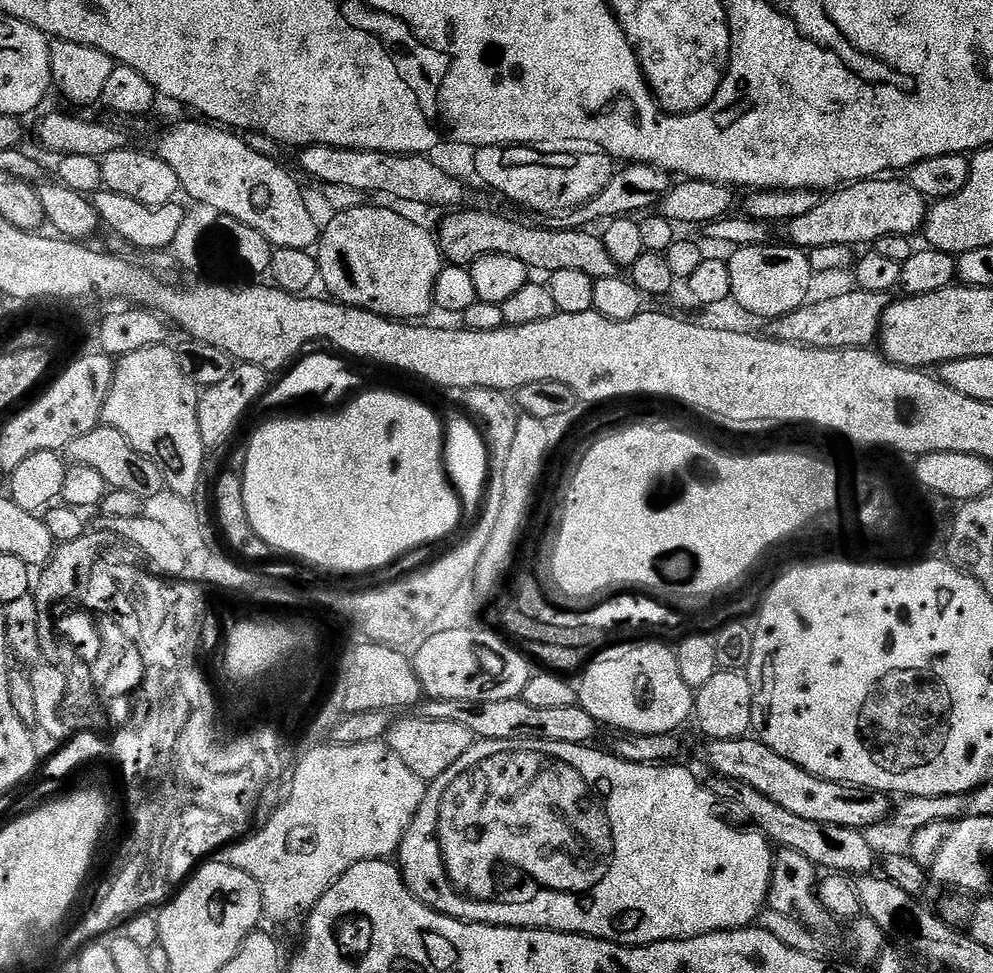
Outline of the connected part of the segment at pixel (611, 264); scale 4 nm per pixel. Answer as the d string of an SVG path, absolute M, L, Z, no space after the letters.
M468 208L463 210L452 210L443 217L443 221L438 228L438 243L443 259L452 266L470 266L478 258L483 256L509 256L518 258L529 270L536 268L543 274L551 274L558 270L582 270L582 274L592 277L593 280L610 278L617 275L618 267L610 254L607 253L606 246L603 245L599 235L591 236L591 231L577 230L575 228L531 228L528 224L523 224L520 220L511 220L508 216L499 216L496 212L483 212L480 208Z

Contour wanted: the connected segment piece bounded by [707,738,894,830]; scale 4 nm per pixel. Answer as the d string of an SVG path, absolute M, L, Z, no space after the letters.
M759 738L713 740L707 746L708 764L716 771L717 777L737 780L758 790L758 794L770 798L770 802L778 802L782 810L798 814L798 818L806 818L819 824L865 830L887 821L893 811L894 804L889 793L873 792L870 788L854 788L851 784L835 784L818 778L802 770L794 762L774 754L774 750L767 748Z

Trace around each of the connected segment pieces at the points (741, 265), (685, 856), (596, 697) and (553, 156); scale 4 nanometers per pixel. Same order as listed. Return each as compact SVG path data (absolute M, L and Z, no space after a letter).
M773 246L737 247L732 257L727 257L726 263L730 270L731 299L736 300L740 308L745 308L752 316L765 316L765 321L771 322L778 316L785 316L794 310L804 307L813 275L808 261L808 252L797 247L772 248Z
M482 740L482 741L479 741L479 742L476 742L476 743L473 743L473 745L472 745L472 748L471 748L471 749L470 749L470 750L466 750L466 754L462 754L462 758L458 758L458 762L454 762L454 766L450 766L450 770L446 770L446 774L442 774L442 775L441 775L441 776L439 776L439 778L438 778L438 779L436 779L436 780L434 780L434 781L431 781L431 783L429 783L429 784L428 784L428 785L427 785L427 788L426 788L426 791L425 791L425 793L424 793L424 801L423 801L423 802L422 802L422 806L421 806L421 807L420 807L420 809L419 809L419 810L418 810L418 814L417 814L417 815L416 815L416 817L415 817L415 818L414 818L414 822L413 822L413 823L412 823L412 825L411 825L411 826L410 826L410 830L406 830L406 834L405 834L405 835L404 835L404 837L403 837L403 838L402 838L402 842L401 842L401 843L400 843L400 850L399 850L399 853L398 853L398 867L399 867L399 870L400 870L400 872L401 872L401 874L403 874L403 876L404 876L404 885L405 885L405 886L406 886L406 887L408 887L408 889L409 889L409 890L411 890L411 892L412 892L412 893L414 893L414 895L415 895L415 896L416 896L416 897L418 897L418 898L419 898L419 900L421 900L421 901L422 901L422 903L424 903L424 904L425 904L425 905L426 905L426 906L430 906L430 907L431 907L431 908L433 908L433 909L434 909L434 911L436 911L436 912L441 912L441 913L442 913L442 914L446 914L446 915L447 915L447 916L449 916L449 917L450 917L450 918L454 918L454 919L455 919L455 920L467 920L467 921L468 921L468 923L470 923L470 924L492 924L492 925L494 925L494 926L495 926L495 927L496 927L496 928L547 928L547 929L548 929L548 931L549 931L549 932L572 932L572 933L573 933L573 934L575 934L575 935L576 935L576 936L593 936L593 937L594 937L594 938L595 938L595 939L596 939L596 940L608 940L608 941L609 941L609 942L611 942L611 944L619 944L619 945L621 945L621 946L623 946L623 947L626 947L626 948L641 948L641 947L642 947L642 946L646 946L646 945L647 945L647 944L657 944L657 943L658 943L658 942L662 942L662 941L663 941L663 940L689 940L689 939L690 939L690 938L694 938L694 937L695 937L695 936L705 936L705 935L706 935L706 934L710 934L710 933L711 933L711 932L732 932L732 931L734 931L734 929L736 929L736 928L746 928L746 927L749 927L749 926L752 926L752 925L755 925L755 924L756 924L756 923L757 923L757 921L759 921L759 920L756 920L756 919L758 919L758 918L759 918L759 916L760 916L760 911L762 911L762 910L763 910L763 911L765 911L765 908L766 908L766 905L767 905L767 903L768 903L768 891L769 891L769 890L770 890L770 878L771 878L771 877L772 877L772 857L773 857L773 855L774 855L774 848L773 848L773 845L772 845L772 844L771 844L771 843L770 843L770 841L769 841L769 839L768 839L768 837L767 837L767 836L765 836L765 835L764 835L764 833L762 833L762 832L758 832L758 831L755 831L755 830L747 830L747 831L748 831L748 832L743 832L743 830L742 830L742 829L740 829L740 828L731 828L731 826L730 826L730 825L728 825L728 824L727 824L727 822L726 822L726 821L724 821L724 820L723 820L723 818L722 818L722 817L720 817L720 816L719 816L719 814L718 814L718 813L716 813L716 808L717 808L717 805L716 805L716 804L715 804L715 803L714 803L714 797L713 797L713 795L712 795L712 793L711 793L711 791L709 791L709 789L708 789L708 788L707 788L707 787L705 787L705 785L704 785L704 788L703 788L703 786L702 786L702 785L700 785L700 784L699 784L699 782L698 782L698 781L696 781L696 776L695 776L695 774L694 774L694 773L692 773L692 772L687 772L687 770L686 770L686 769L684 769L684 768L672 768L672 767L676 767L676 766L661 766L661 765L658 765L658 764L631 764L631 762L630 762L630 761L629 761L629 760L619 760L619 758L617 758L617 757L616 757L616 756L613 756L613 755L612 755L612 753L611 753L611 752L609 752L609 751L607 751L607 750L601 750L601 752L599 752L599 750L598 750L598 749L596 749L596 746L585 746L585 745L583 745L583 744L567 744L567 743L566 743L566 742L546 742L546 741L545 741L545 740Z
M616 644L587 661L578 683L578 704L594 718L597 725L616 728L617 733L633 736L676 734L694 716L694 689L686 686L678 670L676 653L664 644Z
M513 146L510 148L475 149L476 176L488 188L501 192L508 200L529 208L532 212L556 212L563 214L572 212L575 208L581 208L586 202L590 202L611 182L614 175L614 161L611 156L599 150L542 150L539 152L536 146Z

